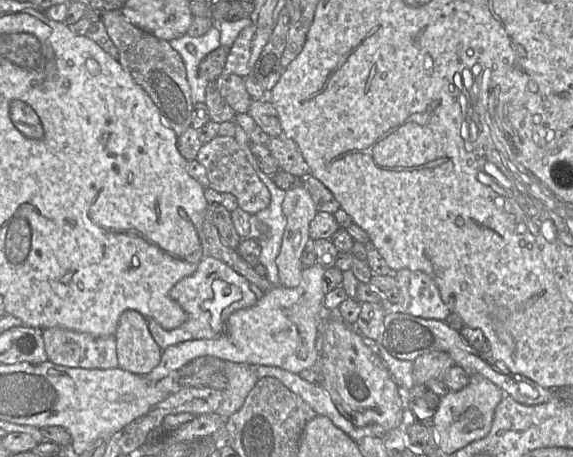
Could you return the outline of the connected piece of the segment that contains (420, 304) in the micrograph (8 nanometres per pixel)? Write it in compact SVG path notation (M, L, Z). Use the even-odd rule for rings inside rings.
M401 269L393 272L400 288L400 304L389 311L400 311L415 317L425 319L445 320L451 313L449 307L441 298L440 291L435 281L422 271Z

